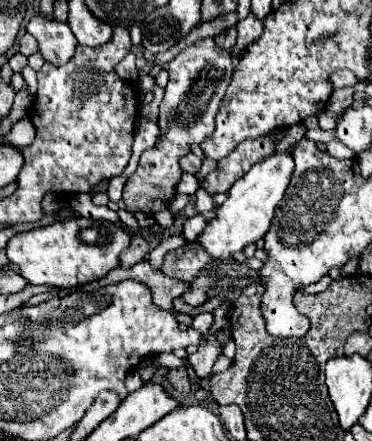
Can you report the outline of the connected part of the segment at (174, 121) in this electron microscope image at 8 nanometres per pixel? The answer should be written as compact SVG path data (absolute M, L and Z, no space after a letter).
M212 38L200 40L180 52L172 62L166 64L166 70L170 74L170 82L164 90L164 100L160 104L160 140L158 146L144 150L138 170L126 180L122 200L126 204L126 210L130 214L150 214L156 216L162 210L168 210L174 196L176 186L180 182L182 166L180 158L192 152L192 144L200 144L214 132L214 118L220 110L220 104L224 100L226 88L232 82L232 70L234 62L228 52L224 52Z

